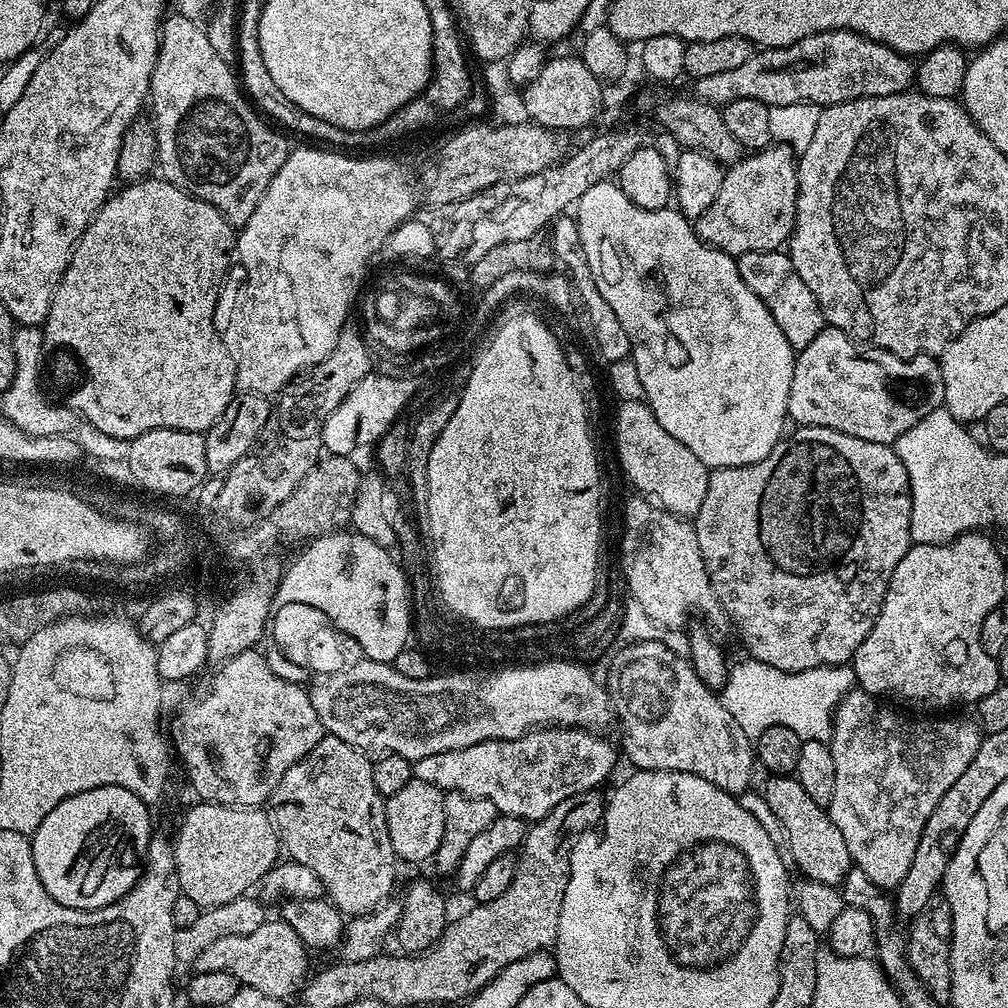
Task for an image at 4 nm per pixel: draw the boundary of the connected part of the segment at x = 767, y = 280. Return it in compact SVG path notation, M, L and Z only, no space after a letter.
M777 250L775 252L747 252L738 257L736 261L738 274L742 274L742 282L762 298L762 302L774 314L774 322L786 334L786 342L794 350L810 346L814 338L824 327L824 315L818 306L818 298L810 294L810 286L798 278L798 270L794 270L794 262L787 251Z

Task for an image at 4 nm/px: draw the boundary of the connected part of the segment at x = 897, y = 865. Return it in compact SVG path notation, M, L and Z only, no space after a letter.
M853 690L840 699L832 716L830 741L834 754L834 798L826 811L846 841L854 867L879 888L894 890L906 876L906 870L910 870L910 862L914 862L914 850L918 850L926 818L934 814L934 806L954 786L962 770L974 762L982 733L979 723L972 718L944 714L941 720L911 720L884 704L887 703L863 690Z

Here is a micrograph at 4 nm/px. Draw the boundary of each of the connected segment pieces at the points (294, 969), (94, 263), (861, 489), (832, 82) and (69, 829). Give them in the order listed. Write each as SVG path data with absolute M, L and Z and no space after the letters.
M282 918L265 919L254 934L230 934L230 938L218 938L198 954L193 962L193 973L222 970L234 974L234 978L246 988L259 990L261 994L270 994L270 998L288 1000L303 989L309 975L309 949L305 948L302 938Z
M145 178L139 182L129 183L120 193L109 195L109 198L98 210L90 226L80 236L72 250L72 257L56 288L54 298L50 302L48 318L42 325L45 345L56 350L67 350L79 360L82 379L78 386L71 389L70 407L83 423L94 426L114 438L131 441L135 436L146 434L159 428L173 428L187 432L208 431L218 418L222 418L222 410L230 406L236 387L236 367L230 350L226 350L223 335L218 331L216 319L216 300L220 297L220 285L228 274L228 265L234 247L234 229L223 214L214 206L198 196L191 196L178 186L163 178Z
M800 426L792 431L776 443L774 450L770 450L770 454L762 458L762 462L754 462L750 466L711 469L706 496L702 498L702 506L694 517L698 550L702 550L702 562L706 566L706 574L710 578L717 605L732 619L732 624L748 651L745 653L751 659L766 662L766 666L774 666L774 670L783 672L801 672L834 664L848 664L858 646L866 642L866 634L870 634L882 610L894 566L902 562L902 558L913 545L910 534L912 498L908 491L908 471L898 458L895 447L866 442L866 438L854 438L850 434L842 434L829 428Z
M834 30L833 32L810 34L806 38L794 42L788 48L760 48L753 51L752 57L742 66L695 81L691 85L693 88L690 89L690 92L695 99L717 106L738 102L738 98L754 98L773 108L791 104L827 106L906 92L913 87L915 78L916 64L909 57L900 55L890 46L879 44L865 36L859 36L857 32Z
M107 784L106 786L98 786L94 790L86 790L74 794L70 798L66 798L62 802L58 802L58 806L54 806L54 810L50 810L50 814L46 814L46 818L42 818L42 822L36 828L36 831L31 833L30 839L32 842L32 857L34 858L34 866L38 870L38 878L42 882L42 886L46 886L46 890L50 894L50 898L54 898L62 906L67 908L101 908L107 904L112 904L118 898L126 895L140 878L142 871L142 857L147 853L148 841L154 835L152 829L152 816L149 805L142 802L142 798L138 798L136 792L126 790L117 784Z

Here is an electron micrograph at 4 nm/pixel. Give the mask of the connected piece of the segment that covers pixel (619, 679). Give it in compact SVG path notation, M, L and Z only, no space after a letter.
M658 639L638 642L637 644L624 644L621 647L621 652L613 658L612 665L608 668L608 680L606 679L608 700L612 703L615 723L620 723L620 732L624 735L624 752L628 755L629 762L633 764L631 767L645 772L685 772L686 774L694 774L698 778L706 778L706 782L718 786L723 792L738 797L741 793L749 791L751 785L748 783L752 780L752 764L754 768L753 741L742 730L742 726L738 726L738 722L734 722L734 718L730 718L730 710L726 710L726 706L722 706L719 695L713 689L707 688L696 677L696 671L693 670L691 663L681 653L680 657L674 649L667 648L664 643L663 639Z

